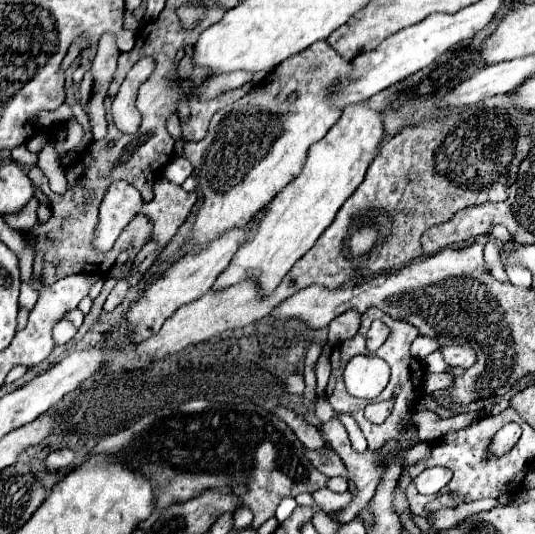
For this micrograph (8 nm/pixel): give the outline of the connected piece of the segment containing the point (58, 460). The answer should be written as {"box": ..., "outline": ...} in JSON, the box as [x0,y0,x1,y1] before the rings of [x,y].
{"box":[46,449,74,469],"outline":[[[60,449],[60,451],[54,451],[46,457],[48,469],[62,469],[72,461],[74,461],[74,453],[70,449]]]}

